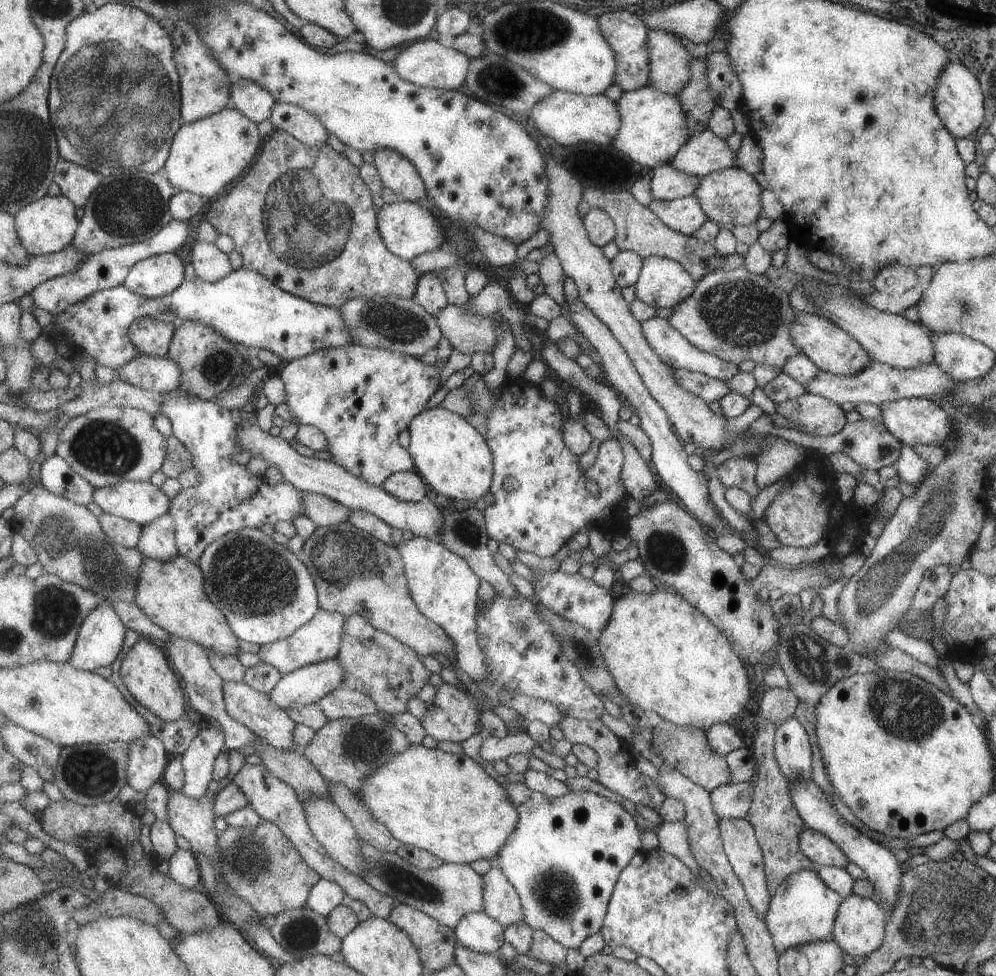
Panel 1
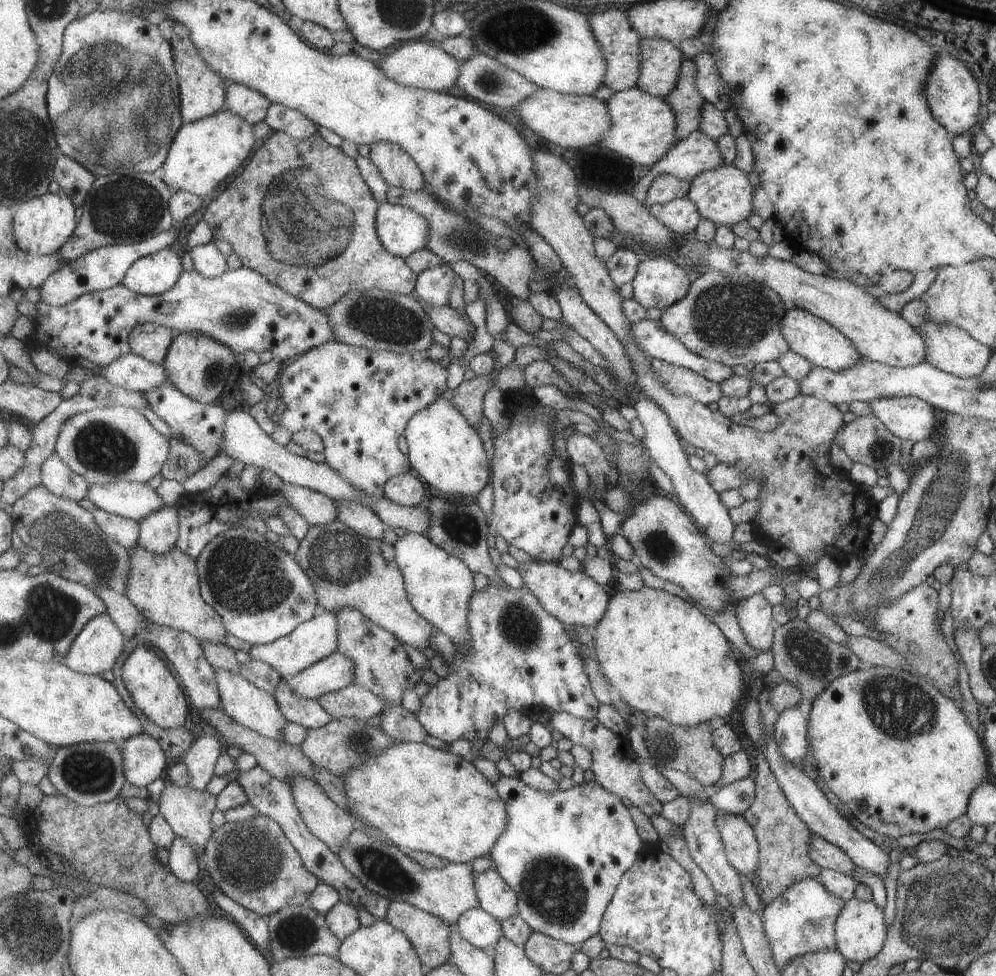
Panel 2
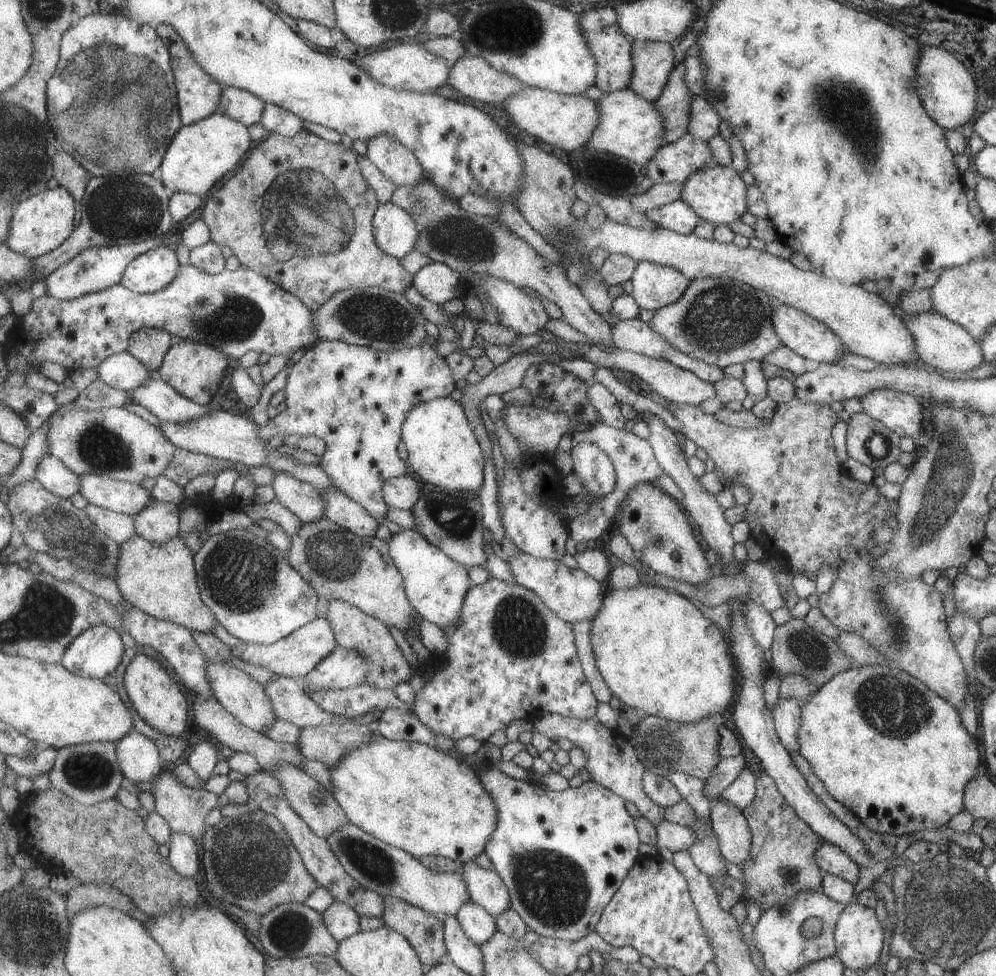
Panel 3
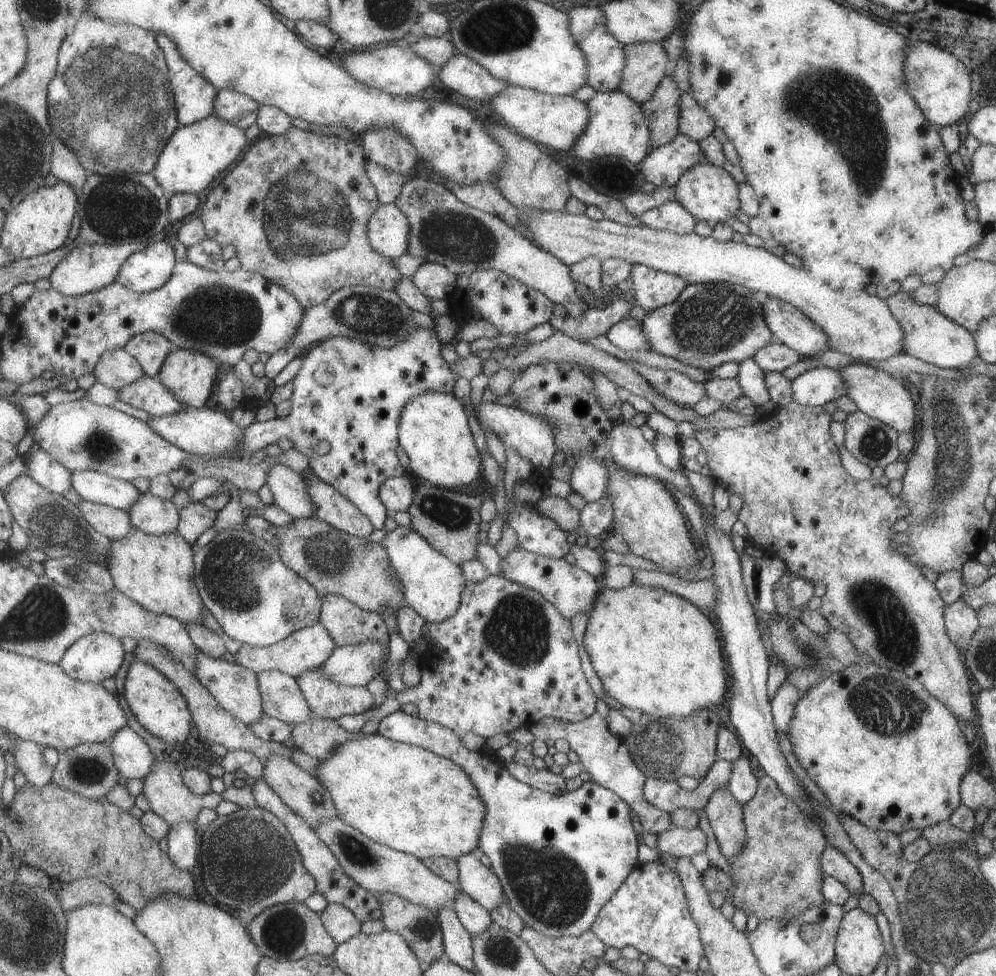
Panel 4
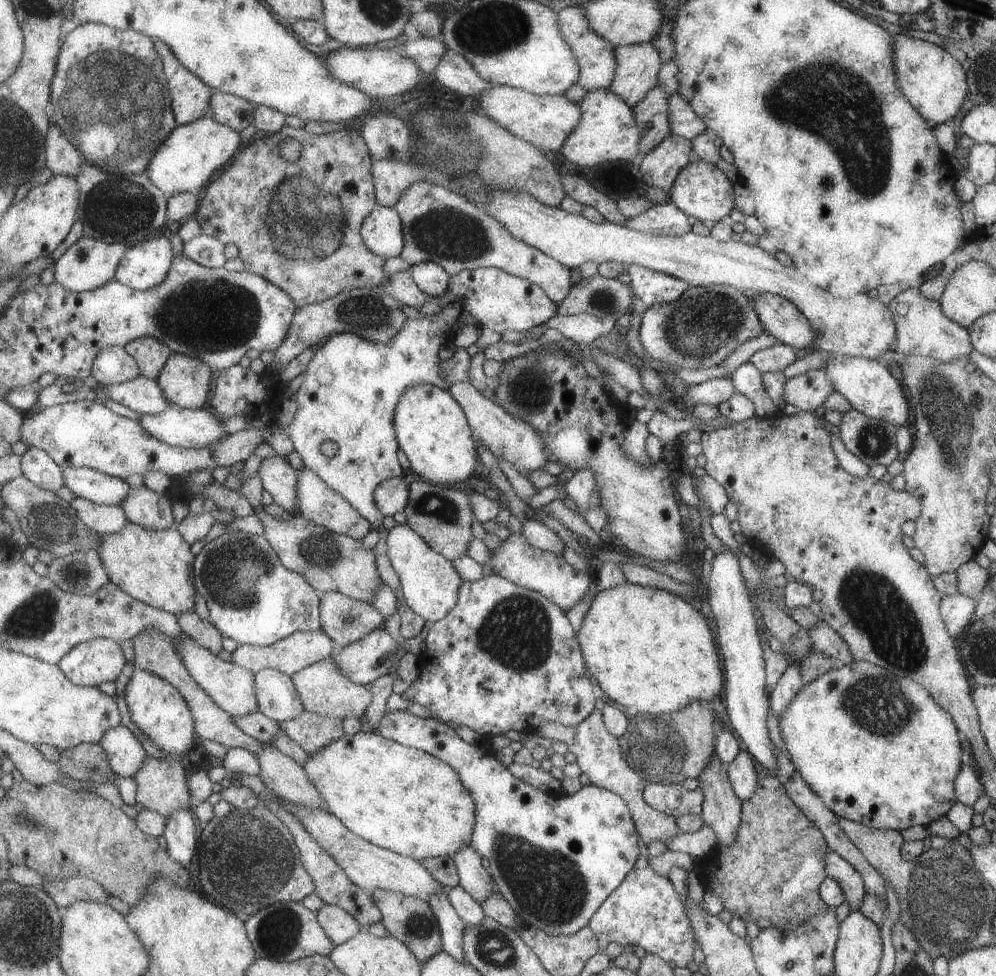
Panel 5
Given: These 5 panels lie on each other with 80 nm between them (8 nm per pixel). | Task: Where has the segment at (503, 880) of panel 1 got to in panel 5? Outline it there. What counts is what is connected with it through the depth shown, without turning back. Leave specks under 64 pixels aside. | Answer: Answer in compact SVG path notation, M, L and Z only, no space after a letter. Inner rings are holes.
M472 844L459 850L452 857L460 872L460 885L481 904L490 897L493 891L498 890L490 871L485 870L483 866L482 854Z

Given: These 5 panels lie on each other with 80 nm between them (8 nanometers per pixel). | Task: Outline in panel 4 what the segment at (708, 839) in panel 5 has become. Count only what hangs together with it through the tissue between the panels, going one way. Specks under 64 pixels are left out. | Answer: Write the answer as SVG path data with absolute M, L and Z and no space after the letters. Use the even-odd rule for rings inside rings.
M672 826L656 837L658 851L676 858L690 857L705 850L705 833L698 826L691 830Z

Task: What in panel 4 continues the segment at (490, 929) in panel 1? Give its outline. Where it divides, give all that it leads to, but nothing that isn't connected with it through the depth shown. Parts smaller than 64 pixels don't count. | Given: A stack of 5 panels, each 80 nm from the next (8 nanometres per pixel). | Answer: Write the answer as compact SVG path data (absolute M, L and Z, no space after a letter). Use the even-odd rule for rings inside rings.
M463 890L455 899L454 909L473 936L485 932L494 922L490 910Z

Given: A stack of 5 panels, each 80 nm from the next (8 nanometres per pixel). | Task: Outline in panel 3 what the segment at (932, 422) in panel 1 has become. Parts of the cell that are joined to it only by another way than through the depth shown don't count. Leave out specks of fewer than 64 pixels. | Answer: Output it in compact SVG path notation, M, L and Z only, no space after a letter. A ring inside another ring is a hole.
M887 387L867 391L856 398L862 411L878 420L899 438L921 439L921 407L913 395Z

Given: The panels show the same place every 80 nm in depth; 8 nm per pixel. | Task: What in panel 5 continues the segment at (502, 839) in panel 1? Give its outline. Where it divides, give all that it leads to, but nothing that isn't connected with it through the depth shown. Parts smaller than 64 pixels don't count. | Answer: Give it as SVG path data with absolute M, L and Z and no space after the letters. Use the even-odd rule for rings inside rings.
M359 730L313 754L308 753L304 767L326 800L327 810L374 845L423 861L431 857L453 856L472 844L476 823L475 799L463 786L457 771L428 752L386 739L379 732Z

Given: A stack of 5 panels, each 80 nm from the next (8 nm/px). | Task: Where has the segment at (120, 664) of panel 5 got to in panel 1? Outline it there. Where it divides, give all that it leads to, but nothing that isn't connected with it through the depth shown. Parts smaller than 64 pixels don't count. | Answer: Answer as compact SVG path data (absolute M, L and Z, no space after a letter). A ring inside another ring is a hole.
M102 599L98 608L83 623L70 663L77 670L82 671L97 670L101 666L112 666L121 654L127 631L128 628L123 624L119 614L116 613L111 600Z

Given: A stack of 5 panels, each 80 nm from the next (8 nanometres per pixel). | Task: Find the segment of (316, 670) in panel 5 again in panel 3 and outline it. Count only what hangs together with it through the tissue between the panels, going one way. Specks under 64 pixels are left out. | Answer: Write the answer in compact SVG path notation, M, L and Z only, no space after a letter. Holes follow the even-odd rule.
M367 683L346 689L313 689L305 688L310 697L328 713L355 718L371 712L373 708L385 706L404 710L412 707L395 697L391 689L380 689Z

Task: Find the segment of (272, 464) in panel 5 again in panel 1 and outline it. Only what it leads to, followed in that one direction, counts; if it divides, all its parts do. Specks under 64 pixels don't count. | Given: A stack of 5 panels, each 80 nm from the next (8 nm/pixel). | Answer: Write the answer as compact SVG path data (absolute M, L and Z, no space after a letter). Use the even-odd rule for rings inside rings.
M304 491L304 514L318 527L332 527L347 521L351 509L321 493Z

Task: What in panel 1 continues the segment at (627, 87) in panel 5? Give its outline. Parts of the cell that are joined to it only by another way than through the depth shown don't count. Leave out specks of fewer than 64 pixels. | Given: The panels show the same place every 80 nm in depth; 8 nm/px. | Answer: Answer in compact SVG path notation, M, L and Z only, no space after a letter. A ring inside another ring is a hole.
M649 29L646 38L646 85L657 92L674 96L688 79L691 55L668 32Z

